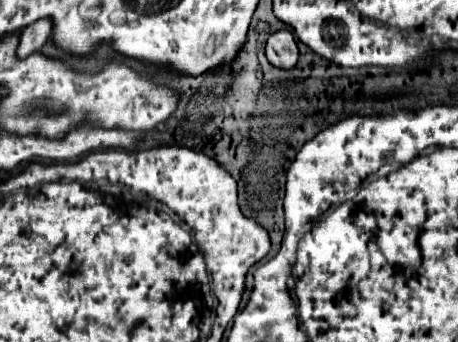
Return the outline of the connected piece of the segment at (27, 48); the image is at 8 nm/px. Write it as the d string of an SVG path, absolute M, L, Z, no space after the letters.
M38 20L30 26L26 26L20 34L20 44L16 50L16 58L26 58L34 52L38 52L50 36L50 20Z

